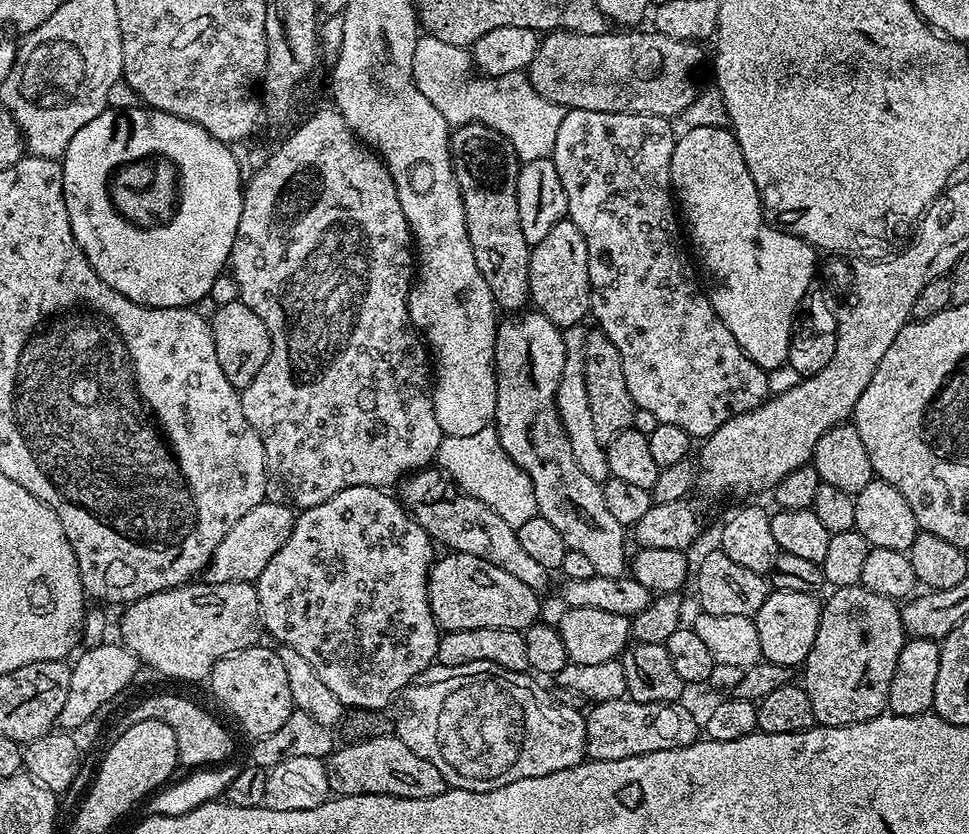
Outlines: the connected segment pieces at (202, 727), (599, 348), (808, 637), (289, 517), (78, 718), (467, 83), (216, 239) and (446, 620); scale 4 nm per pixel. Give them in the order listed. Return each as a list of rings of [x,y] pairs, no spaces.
[[[160,692],[157,696],[148,696],[141,704],[133,706],[129,712],[121,711],[120,732],[130,730],[130,726],[138,726],[138,722],[157,720],[166,722],[170,730],[174,730],[174,742],[178,742],[178,761],[188,770],[199,770],[205,766],[220,766],[232,752],[232,736],[203,708],[184,696],[175,696],[172,692]]]
[[[599,330],[589,331],[582,345],[584,365],[582,371],[586,378],[586,398],[590,398],[590,415],[594,418],[594,435],[603,445],[609,444],[622,430],[633,427],[637,410],[634,398],[630,398],[630,390],[626,390],[626,374],[622,374],[622,358],[618,354],[618,346],[606,338]]]
[[[769,591],[766,602],[756,611],[754,617],[758,630],[758,646],[763,659],[774,662],[778,666],[792,670],[794,666],[803,665],[804,659],[810,654],[810,646],[814,646],[814,634],[818,634],[818,622],[820,621],[821,601],[813,594],[794,594],[793,592]]]
[[[267,502],[254,506],[234,526],[230,526],[230,534],[218,542],[218,550],[214,550],[212,561],[206,569],[206,580],[209,584],[221,584],[222,582],[246,582],[251,584],[266,570],[270,558],[286,546],[286,538],[296,525],[297,513],[285,504],[269,504]]]
[[[105,642],[93,648],[85,647],[76,664],[71,665],[70,694],[66,694],[66,706],[62,706],[58,721],[61,729],[71,730],[82,726],[82,722],[86,722],[86,718],[90,718],[98,706],[116,700],[119,692],[135,678],[136,668],[138,669],[136,655],[125,648],[123,643],[115,643]]]
[[[424,34],[417,39],[414,46],[412,73],[418,90],[422,90],[425,98],[433,104],[434,110],[438,110],[442,118],[446,118],[448,125],[485,124],[490,126],[508,139],[510,146],[514,146],[514,154],[522,162],[546,160],[551,157],[554,150],[554,138],[558,138],[558,126],[562,126],[562,118],[566,110],[561,104],[542,98],[542,94],[534,90],[534,86],[528,81],[524,72],[485,76],[472,63],[472,53],[469,49],[462,46],[450,46],[450,42],[442,42],[438,38]]]
[[[137,106],[123,110],[106,110],[94,118],[94,122],[86,122],[74,138],[70,138],[70,146],[64,151],[64,197],[66,198],[66,214],[70,214],[70,230],[74,230],[74,238],[86,254],[90,266],[118,294],[130,298],[144,308],[187,308],[198,302],[198,298],[213,291],[220,271],[229,267],[232,258],[232,247],[238,234],[238,222],[242,218],[244,190],[242,176],[240,180],[240,164],[231,147],[223,144],[218,138],[211,136],[202,126],[190,122],[186,118],[178,118],[174,114],[157,112],[155,108]]]
[[[449,551],[435,561],[428,573],[428,597],[430,610],[437,624],[444,632],[454,630],[523,630],[541,619],[541,597],[526,582],[518,582],[506,574],[506,570],[498,570],[498,566],[490,566],[482,558],[474,558],[474,554]]]

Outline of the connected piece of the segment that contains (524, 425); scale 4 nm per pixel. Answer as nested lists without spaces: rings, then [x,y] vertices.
[[[524,310],[519,314],[509,315],[507,318],[499,321],[496,329],[496,418],[494,427],[498,438],[502,442],[502,448],[506,450],[509,458],[531,478],[534,486],[534,498],[536,499],[536,511],[539,516],[546,518],[546,522],[551,522],[558,529],[558,534],[562,534],[562,542],[566,542],[568,548],[582,550],[582,554],[586,554],[586,558],[594,565],[596,575],[622,576],[625,575],[626,569],[630,564],[630,552],[624,549],[625,525],[620,524],[618,518],[614,518],[614,514],[610,514],[610,510],[606,510],[606,498],[604,497],[603,487],[596,484],[594,478],[586,478],[586,474],[582,474],[582,466],[578,466],[578,462],[574,458],[574,450],[570,450],[570,438],[562,426],[560,415],[556,409],[556,391],[558,390],[558,382],[562,378],[562,366],[570,363],[568,351],[570,351],[570,348],[566,343],[565,333],[557,328],[554,322],[550,322],[550,318],[546,318],[540,312]]]

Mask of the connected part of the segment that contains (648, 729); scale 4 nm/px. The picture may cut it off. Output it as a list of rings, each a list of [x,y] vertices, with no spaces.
[[[622,699],[611,700],[610,702],[602,702],[601,704],[592,704],[586,712],[586,719],[584,725],[586,726],[586,756],[588,760],[621,760],[627,756],[645,756],[646,754],[654,754],[658,750],[674,750],[682,746],[690,746],[701,739],[702,724],[696,716],[688,708],[683,708],[683,703],[673,702],[671,704],[659,704],[658,702],[638,702],[637,700]]]

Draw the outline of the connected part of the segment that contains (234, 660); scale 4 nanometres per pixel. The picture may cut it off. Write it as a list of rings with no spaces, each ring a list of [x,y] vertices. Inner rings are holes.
[[[275,647],[243,648],[241,652],[222,658],[213,666],[210,677],[212,692],[216,700],[249,732],[249,737],[259,738],[274,734],[286,718],[294,711],[289,679],[282,666],[282,658]]]

